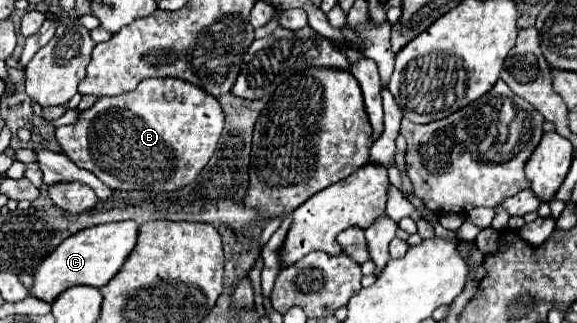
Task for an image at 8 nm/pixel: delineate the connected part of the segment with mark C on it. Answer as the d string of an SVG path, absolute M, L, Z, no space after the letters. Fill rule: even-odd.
M123 221L123 223L105 223L95 225L89 229L83 229L71 237L67 237L37 269L33 275L33 285L29 293L45 303L53 303L65 289L75 285L87 285L87 287L103 287L109 283L115 273L125 263L127 255L135 247L137 241L137 229L139 225L135 221Z

